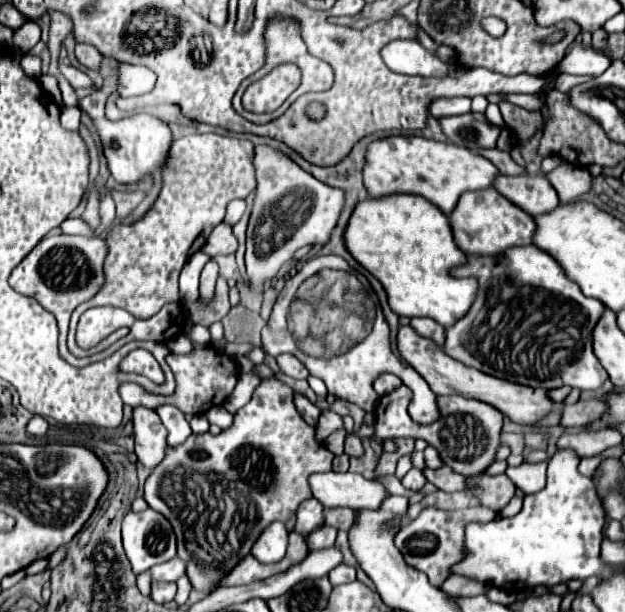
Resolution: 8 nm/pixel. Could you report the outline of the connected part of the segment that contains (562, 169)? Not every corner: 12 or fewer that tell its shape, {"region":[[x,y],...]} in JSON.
{"region":[[570,163],[546,179],[562,205],[580,199],[592,185],[590,171]]}

